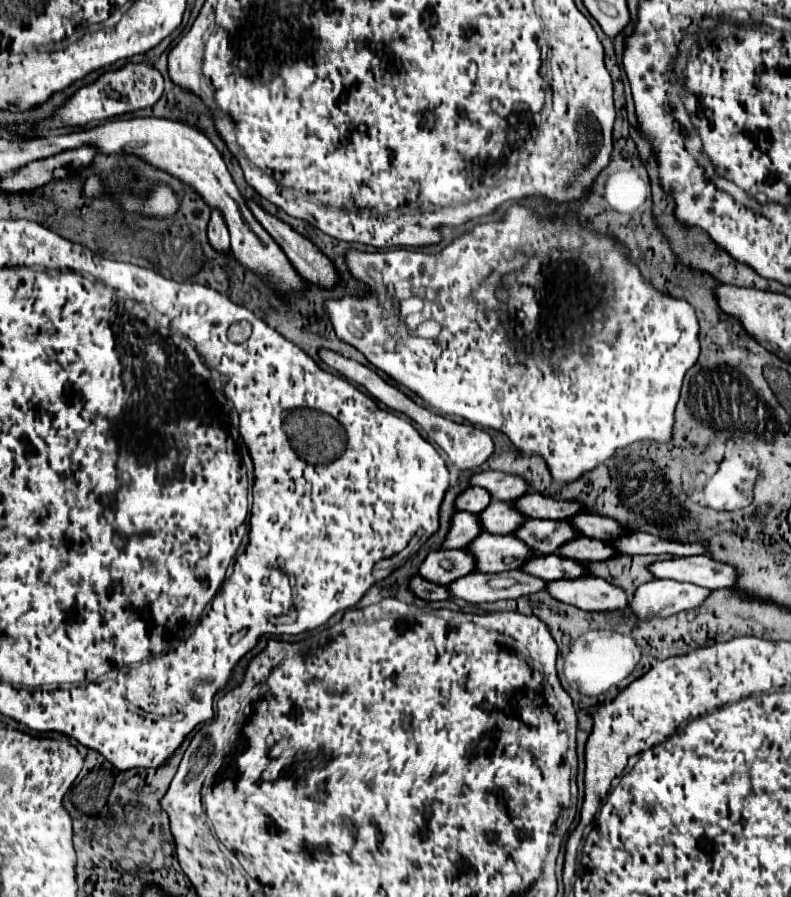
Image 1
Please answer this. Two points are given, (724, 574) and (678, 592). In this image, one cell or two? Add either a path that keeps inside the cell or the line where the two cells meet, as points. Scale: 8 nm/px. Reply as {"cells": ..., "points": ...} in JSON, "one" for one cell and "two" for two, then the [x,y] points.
{"cells":"two","points":[[654,578],[668,580],[672,579],[673,581],[692,583],[693,585],[698,585],[699,587],[706,587],[707,589],[710,589],[712,592]]}

